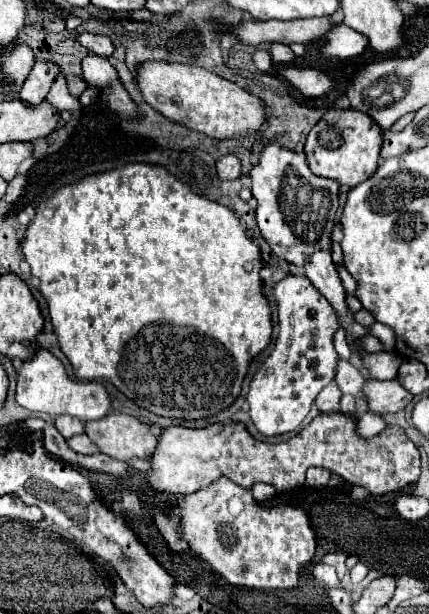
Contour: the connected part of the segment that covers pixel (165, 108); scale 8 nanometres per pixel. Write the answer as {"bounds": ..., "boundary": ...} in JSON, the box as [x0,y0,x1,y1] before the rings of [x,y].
{"bounds":[138,61,268,139],"boundary":[[[148,61],[138,67],[138,83],[148,105],[152,105],[170,121],[182,123],[184,127],[196,129],[212,139],[246,137],[256,133],[260,125],[268,121],[268,111],[262,99],[200,67]]]}

